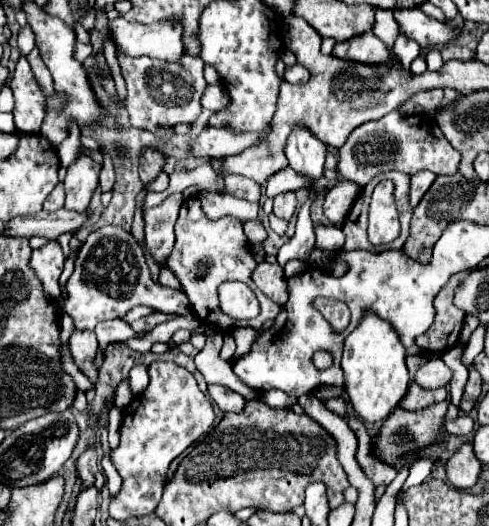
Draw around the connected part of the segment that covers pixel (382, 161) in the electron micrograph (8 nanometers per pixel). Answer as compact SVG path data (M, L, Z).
M391 112L379 120L371 120L367 124L361 124L347 142L339 148L339 172L347 180L365 186L371 182L377 174L397 170L405 172L409 176L417 174L419 170L431 170L433 174L455 174L459 166L461 154L443 138L443 132L439 130L437 122L425 114L415 116L399 116L397 112Z

